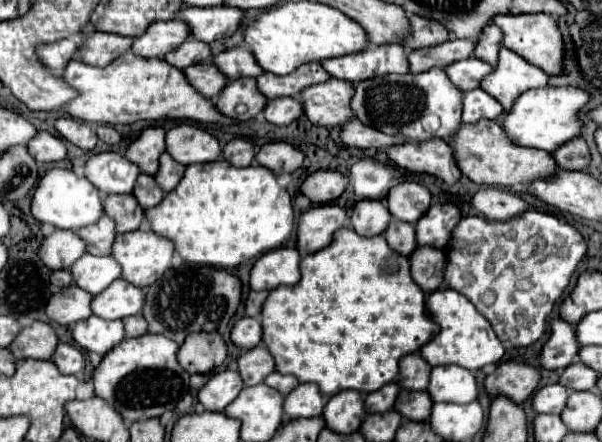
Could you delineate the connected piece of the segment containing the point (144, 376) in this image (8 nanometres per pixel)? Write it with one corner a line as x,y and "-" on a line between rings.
157,334
121,340
93,370
91,380
95,384
95,396
109,402
125,424
133,424
141,418
159,418
165,410
173,410
189,392
189,374
177,362
177,348
177,342

